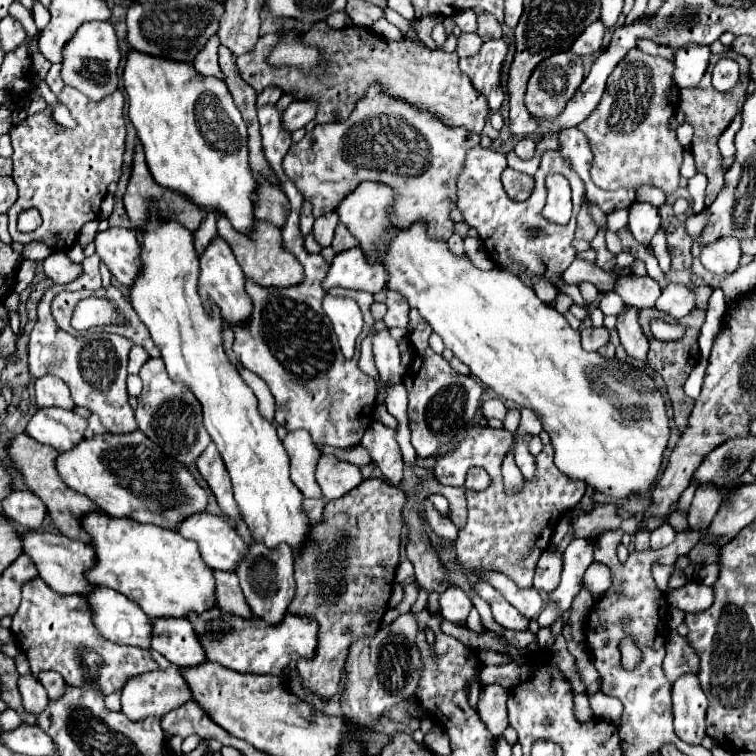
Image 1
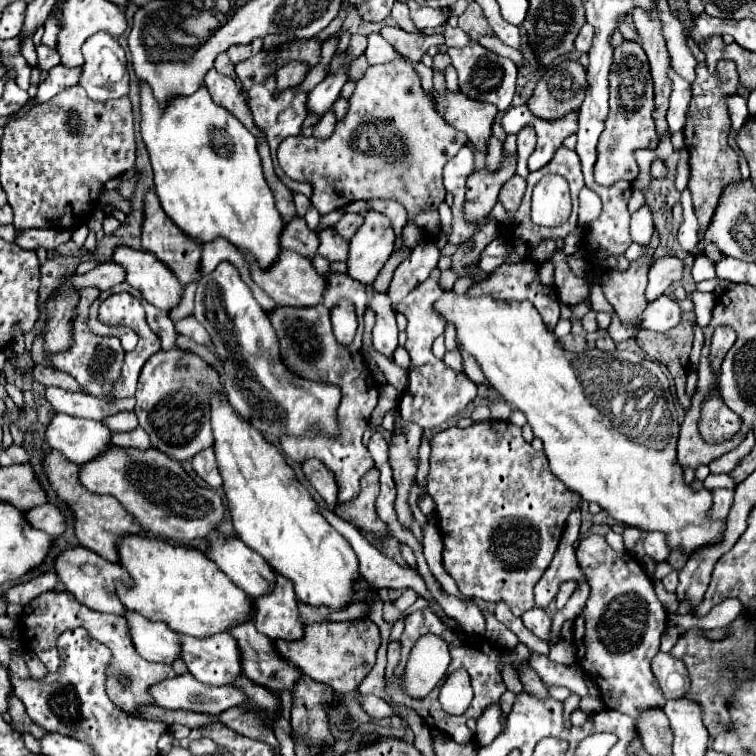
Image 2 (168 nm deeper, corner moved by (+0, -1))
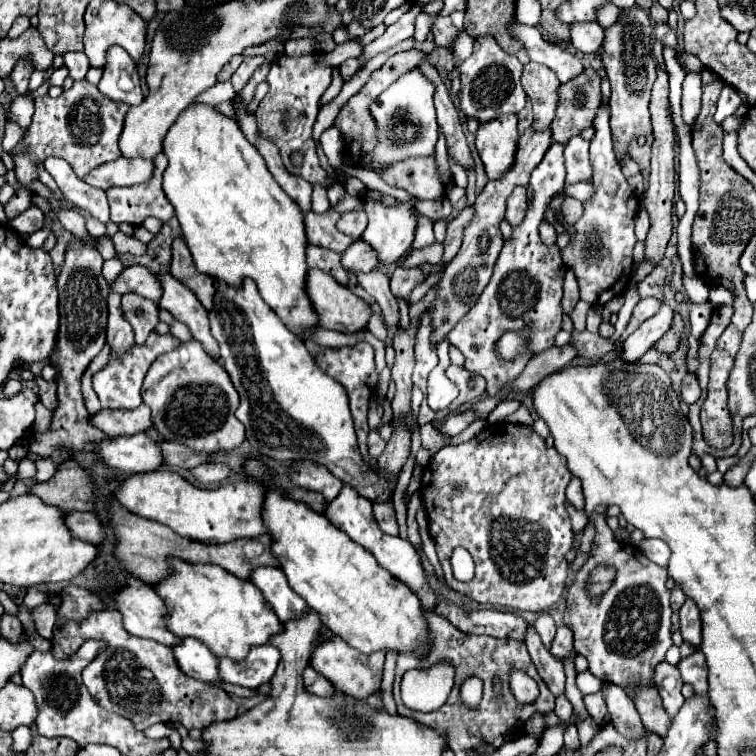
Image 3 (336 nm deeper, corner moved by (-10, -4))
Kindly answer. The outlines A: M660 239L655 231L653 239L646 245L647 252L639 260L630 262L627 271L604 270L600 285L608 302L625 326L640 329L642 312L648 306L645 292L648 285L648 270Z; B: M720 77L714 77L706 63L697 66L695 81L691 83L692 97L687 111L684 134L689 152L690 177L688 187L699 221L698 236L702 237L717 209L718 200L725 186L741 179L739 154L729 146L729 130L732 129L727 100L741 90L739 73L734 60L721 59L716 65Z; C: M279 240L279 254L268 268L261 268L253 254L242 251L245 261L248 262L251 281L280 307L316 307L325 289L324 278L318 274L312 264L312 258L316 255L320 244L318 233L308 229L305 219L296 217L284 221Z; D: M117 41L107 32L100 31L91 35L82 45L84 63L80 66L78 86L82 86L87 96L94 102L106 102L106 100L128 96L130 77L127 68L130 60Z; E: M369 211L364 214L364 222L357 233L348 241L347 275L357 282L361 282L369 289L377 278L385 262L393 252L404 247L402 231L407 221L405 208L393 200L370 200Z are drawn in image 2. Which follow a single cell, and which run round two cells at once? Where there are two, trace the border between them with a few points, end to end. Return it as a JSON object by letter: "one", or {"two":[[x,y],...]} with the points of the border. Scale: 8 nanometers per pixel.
{"A":"one","B":"one","C":{"two":[[280,247],[287,247],[311,259]]},"D":"one","E":{"two":[[371,209],[380,212],[390,222],[394,233],[393,245],[395,249]]}}

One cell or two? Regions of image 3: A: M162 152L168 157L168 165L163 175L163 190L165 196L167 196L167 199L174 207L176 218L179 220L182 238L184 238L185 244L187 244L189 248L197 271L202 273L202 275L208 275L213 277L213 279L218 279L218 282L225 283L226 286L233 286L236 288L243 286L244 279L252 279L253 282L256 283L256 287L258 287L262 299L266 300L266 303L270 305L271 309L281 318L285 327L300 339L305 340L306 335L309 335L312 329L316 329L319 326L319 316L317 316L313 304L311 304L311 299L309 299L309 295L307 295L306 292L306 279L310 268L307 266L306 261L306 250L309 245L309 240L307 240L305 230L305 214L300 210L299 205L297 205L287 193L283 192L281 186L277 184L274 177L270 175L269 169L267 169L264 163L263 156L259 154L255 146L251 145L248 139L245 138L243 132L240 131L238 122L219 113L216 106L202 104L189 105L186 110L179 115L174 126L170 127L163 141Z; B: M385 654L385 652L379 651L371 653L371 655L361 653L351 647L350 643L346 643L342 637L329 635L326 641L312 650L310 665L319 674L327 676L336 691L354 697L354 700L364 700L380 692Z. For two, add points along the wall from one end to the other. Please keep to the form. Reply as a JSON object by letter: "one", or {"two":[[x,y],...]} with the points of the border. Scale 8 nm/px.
{"A":"one","B":"one"}

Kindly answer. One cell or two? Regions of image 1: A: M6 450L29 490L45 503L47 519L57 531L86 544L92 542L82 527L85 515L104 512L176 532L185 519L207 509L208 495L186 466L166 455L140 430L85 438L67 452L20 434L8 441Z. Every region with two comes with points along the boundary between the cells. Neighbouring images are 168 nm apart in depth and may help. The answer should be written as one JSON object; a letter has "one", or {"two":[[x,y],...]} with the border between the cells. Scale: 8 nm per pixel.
{"A":{"two":[[60,452],[55,460],[55,468],[60,478],[74,490],[88,496],[102,511]]}}

